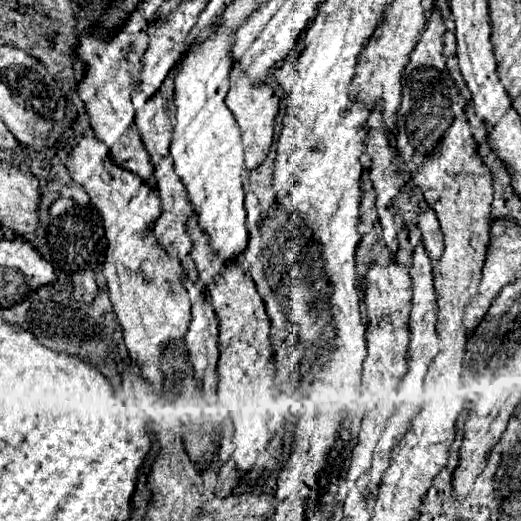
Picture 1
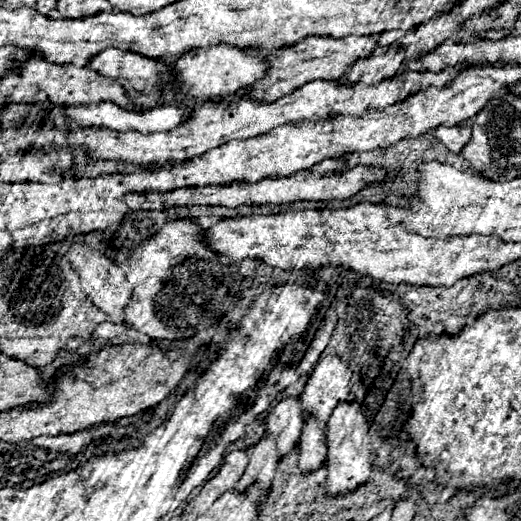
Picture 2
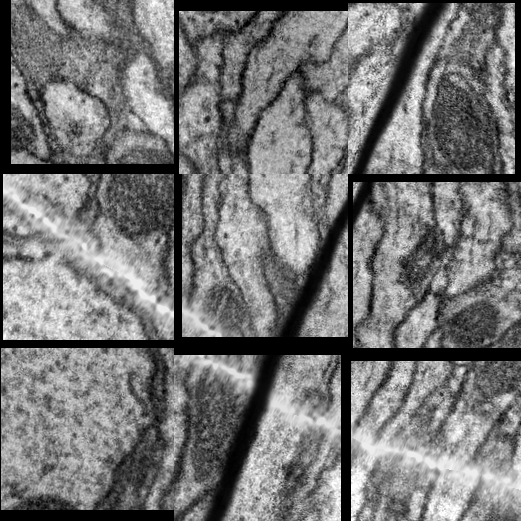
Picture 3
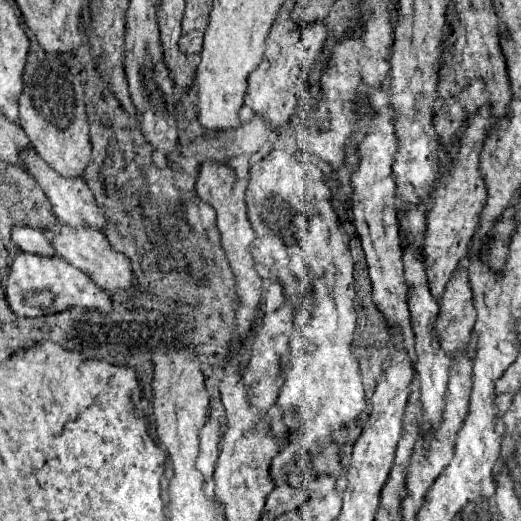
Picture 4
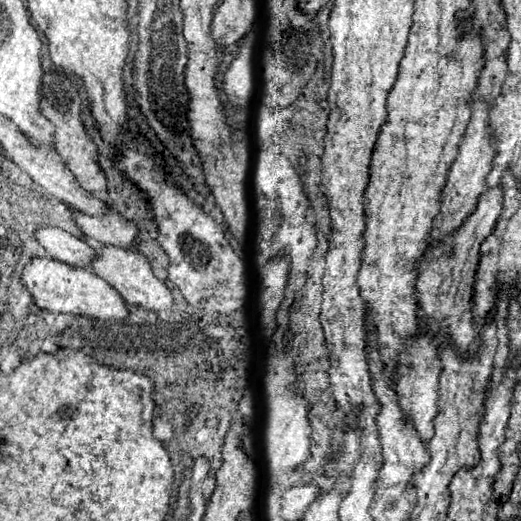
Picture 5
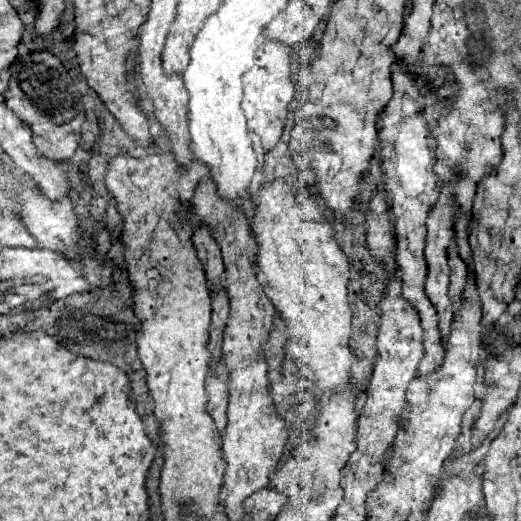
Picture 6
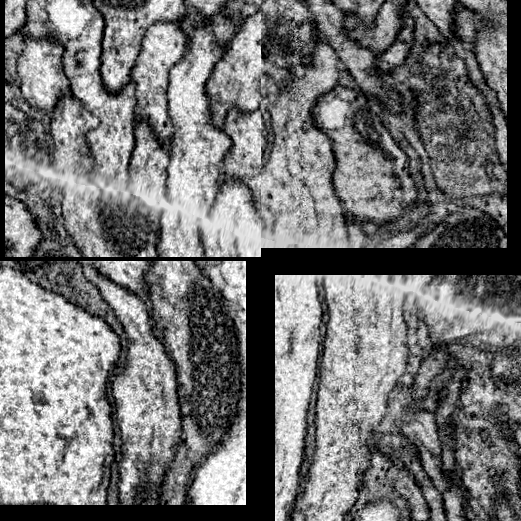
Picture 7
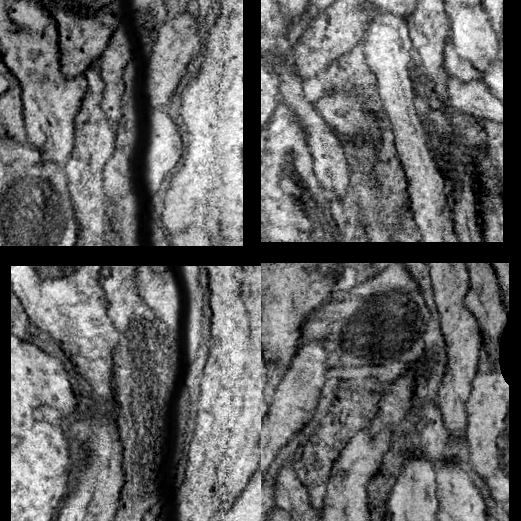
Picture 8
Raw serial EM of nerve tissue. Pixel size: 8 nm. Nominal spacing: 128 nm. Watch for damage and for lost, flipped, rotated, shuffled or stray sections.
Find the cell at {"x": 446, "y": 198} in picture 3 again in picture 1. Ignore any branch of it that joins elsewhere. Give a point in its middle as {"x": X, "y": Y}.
{"x": 431, "y": 233}

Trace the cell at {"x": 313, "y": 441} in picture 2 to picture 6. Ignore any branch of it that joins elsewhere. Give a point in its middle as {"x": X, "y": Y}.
{"x": 11, "y": 232}

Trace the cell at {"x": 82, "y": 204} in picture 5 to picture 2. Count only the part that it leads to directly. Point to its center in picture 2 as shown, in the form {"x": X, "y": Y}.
{"x": 264, "y": 458}

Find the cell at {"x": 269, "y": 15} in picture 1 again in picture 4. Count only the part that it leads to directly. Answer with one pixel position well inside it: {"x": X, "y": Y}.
{"x": 316, "y": 5}

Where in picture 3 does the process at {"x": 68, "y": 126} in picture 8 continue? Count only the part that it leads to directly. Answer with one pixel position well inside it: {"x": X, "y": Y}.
{"x": 164, "y": 18}

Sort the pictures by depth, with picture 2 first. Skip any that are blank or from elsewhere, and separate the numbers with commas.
2, 5, 4, 6, 1, 3, 8, 7

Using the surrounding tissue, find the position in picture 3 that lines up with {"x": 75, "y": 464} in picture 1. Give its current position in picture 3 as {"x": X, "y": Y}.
{"x": 89, "y": 413}

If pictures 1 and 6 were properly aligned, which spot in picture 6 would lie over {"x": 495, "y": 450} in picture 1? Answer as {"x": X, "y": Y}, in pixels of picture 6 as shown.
{"x": 485, "y": 451}

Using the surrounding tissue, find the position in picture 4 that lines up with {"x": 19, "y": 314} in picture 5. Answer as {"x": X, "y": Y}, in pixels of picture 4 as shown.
{"x": 19, "y": 323}

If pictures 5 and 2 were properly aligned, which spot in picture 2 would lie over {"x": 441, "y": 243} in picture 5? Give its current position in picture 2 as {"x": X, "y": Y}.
{"x": 182, "y": 99}

